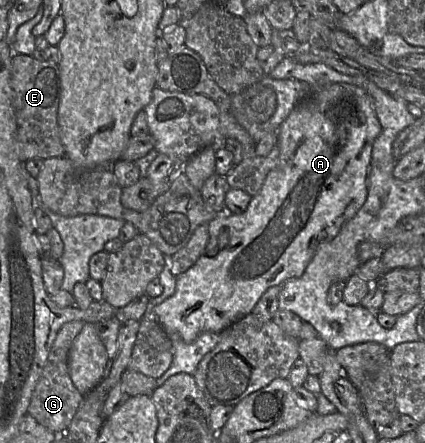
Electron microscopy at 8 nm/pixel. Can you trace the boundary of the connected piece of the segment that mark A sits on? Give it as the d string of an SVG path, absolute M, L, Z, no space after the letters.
M332 83L328 87L313 92L300 101L281 124L277 132L280 149L279 161L272 169L261 189L254 195L247 209L241 214L221 213L208 222L209 241L203 255L187 271L176 277L176 289L172 296L153 306L150 314L163 327L166 333L176 332L185 342L193 342L203 332L221 333L225 328L252 312L261 295L270 287L281 286L287 280L300 277L312 260L318 245L334 238L341 227L350 220L364 204L367 195L367 177L375 139L381 133L372 97L363 88L348 83Z

